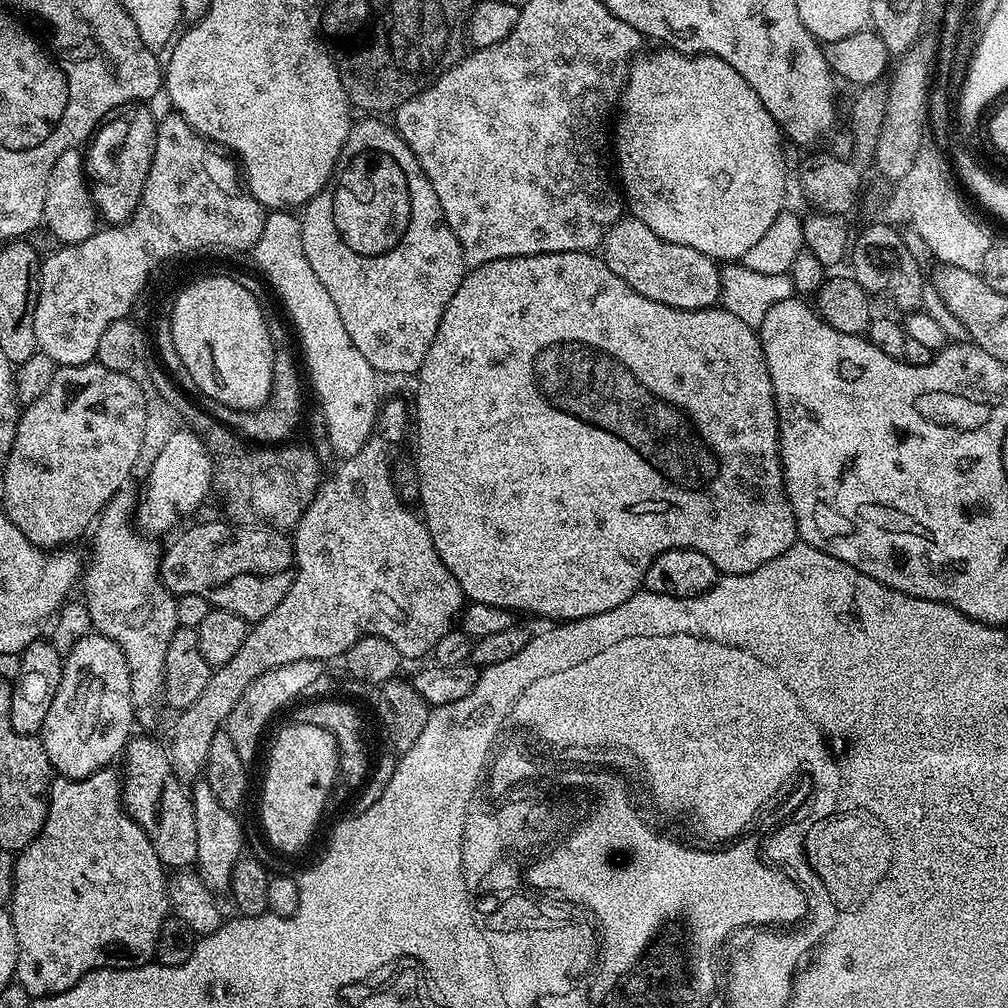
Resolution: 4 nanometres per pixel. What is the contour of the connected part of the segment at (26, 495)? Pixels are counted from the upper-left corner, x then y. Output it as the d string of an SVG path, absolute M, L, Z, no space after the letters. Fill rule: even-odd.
M95 362L79 364L78 366L60 366L57 367L54 382L50 382L46 394L42 394L42 398L38 398L21 411L14 446L10 450L6 466L2 470L2 476L4 476L4 504L2 504L2 510L10 518L10 522L14 526L18 526L18 530L22 530L24 537L34 546L45 550L55 550L75 545L75 540L87 528L89 531L93 527L94 521L103 512L109 500L127 485L124 483L127 482L132 467L140 460L140 451L144 448L144 435L148 432L148 404L144 401L143 390L131 380L132 378L127 372L106 370L106 366Z

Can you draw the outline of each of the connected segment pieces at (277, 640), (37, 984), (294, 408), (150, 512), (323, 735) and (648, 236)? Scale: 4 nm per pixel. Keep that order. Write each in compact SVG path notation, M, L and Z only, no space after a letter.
M379 434L369 436L368 440L362 446L362 450L358 450L358 454L349 456L339 461L340 465L336 468L336 473L332 477L325 479L321 483L320 488L316 491L316 499L312 505L305 510L302 518L297 520L294 529L294 575L292 585L286 594L286 598L282 598L282 602L278 602L278 606L274 606L274 610L270 610L270 614L263 616L261 620L255 621L249 627L246 638L242 642L242 646L238 649L238 654L234 654L234 658L230 658L230 662L226 662L220 668L213 671L212 677L206 682L206 690L202 690L202 694L198 694L195 702L190 702L190 706L179 709L176 721L172 724L172 744L170 743L170 755L172 757L172 772L180 779L180 783L185 786L191 786L201 779L204 767L208 761L210 754L210 742L214 738L214 734L221 731L225 727L228 716L234 710L234 706L238 702L238 698L242 698L242 694L246 692L250 685L256 681L262 674L269 672L271 668L277 668L283 664L290 662L298 662L299 660L319 660L327 662L335 656L343 657L350 650L354 643L362 639L363 636L377 635L378 638L386 638L398 648L404 658L410 656L424 656L435 649L438 638L445 636L447 632L453 631L455 622L461 615L462 609L466 603L464 591L458 586L458 582L454 578L454 574L450 574L450 570L446 570L446 566L442 562L442 558L438 558L438 550L434 550L434 542L428 533L428 526L424 523L419 515L416 516L411 512L409 505L401 500L400 493L394 479L394 464L388 461L388 444Z
M115 767L101 768L81 780L67 778L53 779L48 794L48 817L40 833L35 836L31 844L16 856L16 877L14 890L10 901L10 915L14 934L16 935L16 974L15 983L21 984L30 998L53 996L70 990L85 974L95 968L139 968L141 964L149 963L156 955L158 930L162 922L169 915L170 901L168 899L168 880L164 863L158 858L146 830L138 826L132 817L124 811L122 803L122 776Z
M275 316L268 319L273 352L272 384L271 392L263 406L256 408L254 412L242 412L239 408L222 406L217 400L208 397L205 397L202 402L203 409L215 418L215 420L226 424L242 436L247 432L252 432L251 441L253 443L269 446L285 443L291 437L289 435L295 430L302 410L302 386L300 384L298 370L291 356L290 342L292 343L292 338L285 321L283 319L281 320L276 319Z
M195 431L176 432L160 448L148 468L144 493L139 493L134 509L134 524L141 533L160 538L180 520L180 512L188 516L214 488L214 465L203 439Z
M289 723L289 728L284 728L276 736L276 741L272 744L272 749L268 752L268 769L264 772L264 793L260 796L260 824L264 827L264 832L268 835L268 840L280 852L296 852L312 836L312 831L316 828L316 823L320 820L320 815L324 812L324 803L328 800L328 791L332 788L332 783L338 780L338 753L336 751L336 740L327 732L322 730L322 726L310 726L309 724Z
M621 218L609 228L602 241L602 259L614 274L618 274L618 278L622 278L622 282L654 302L682 310L711 308L720 304L717 261L690 246L678 246L658 238L650 226L635 218Z

